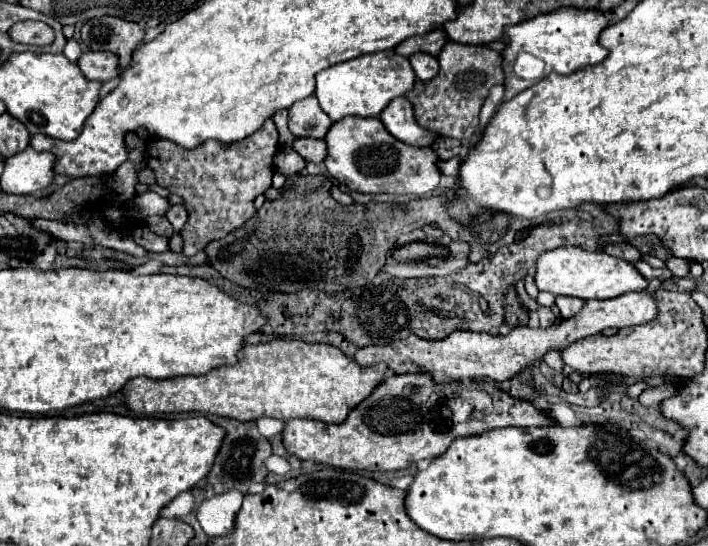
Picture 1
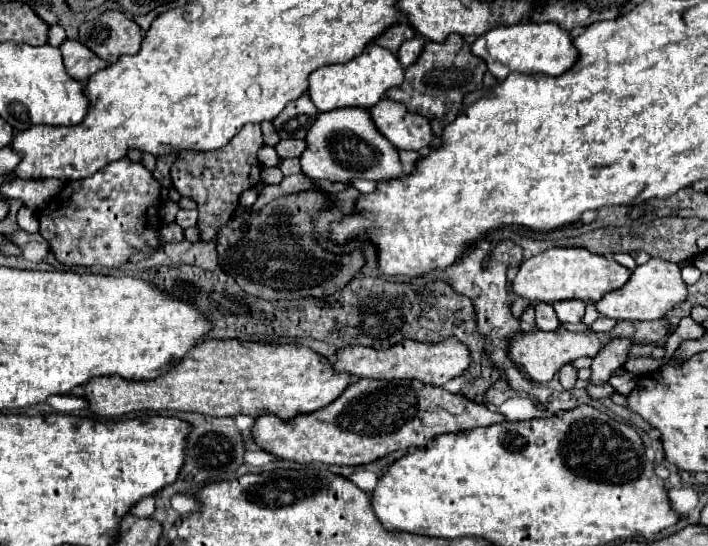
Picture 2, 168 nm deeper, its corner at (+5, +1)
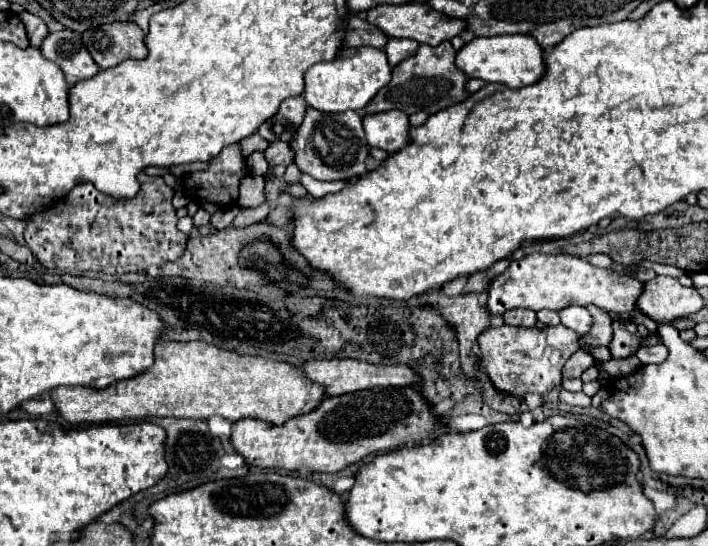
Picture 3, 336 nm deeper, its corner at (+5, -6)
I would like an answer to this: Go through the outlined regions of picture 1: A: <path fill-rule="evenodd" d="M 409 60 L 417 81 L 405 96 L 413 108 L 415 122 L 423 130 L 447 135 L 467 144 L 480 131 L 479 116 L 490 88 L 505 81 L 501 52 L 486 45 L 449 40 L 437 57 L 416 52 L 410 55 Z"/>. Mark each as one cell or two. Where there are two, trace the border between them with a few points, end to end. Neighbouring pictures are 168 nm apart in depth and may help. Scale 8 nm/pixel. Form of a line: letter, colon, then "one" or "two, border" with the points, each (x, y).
A: two, border (437, 57), (437, 72), (425, 80), (417, 80)

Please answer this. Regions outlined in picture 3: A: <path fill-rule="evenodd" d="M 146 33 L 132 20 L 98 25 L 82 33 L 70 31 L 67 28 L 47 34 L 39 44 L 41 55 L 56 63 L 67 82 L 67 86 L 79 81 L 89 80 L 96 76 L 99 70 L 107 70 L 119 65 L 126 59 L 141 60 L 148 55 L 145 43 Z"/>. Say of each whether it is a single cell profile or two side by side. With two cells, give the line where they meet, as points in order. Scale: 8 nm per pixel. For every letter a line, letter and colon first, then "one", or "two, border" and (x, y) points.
A: two, border (81, 35), (84, 47), (100, 69)

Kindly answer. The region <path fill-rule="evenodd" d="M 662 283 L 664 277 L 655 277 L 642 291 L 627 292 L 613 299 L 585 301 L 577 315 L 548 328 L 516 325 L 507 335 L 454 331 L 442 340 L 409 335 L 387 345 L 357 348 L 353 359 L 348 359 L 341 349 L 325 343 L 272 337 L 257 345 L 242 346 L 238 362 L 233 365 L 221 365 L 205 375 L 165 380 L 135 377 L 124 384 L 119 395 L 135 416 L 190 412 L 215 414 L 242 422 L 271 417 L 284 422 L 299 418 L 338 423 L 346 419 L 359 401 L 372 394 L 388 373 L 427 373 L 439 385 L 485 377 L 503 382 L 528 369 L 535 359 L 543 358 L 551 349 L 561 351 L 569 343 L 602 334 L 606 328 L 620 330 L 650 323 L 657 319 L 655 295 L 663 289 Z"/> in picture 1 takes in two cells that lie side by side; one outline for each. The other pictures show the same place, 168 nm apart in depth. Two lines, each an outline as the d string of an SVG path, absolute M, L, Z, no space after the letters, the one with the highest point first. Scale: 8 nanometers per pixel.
M655 277L647 282L646 288L643 288L642 291L627 292L624 295L613 297L613 299L585 301L584 307L582 307L582 310L577 315L562 319L559 325L553 324L548 328L536 325L534 326L535 329L532 329L532 324L527 326L516 325L507 335L487 335L473 331L454 331L454 333L451 333L442 340L427 340L421 339L416 335L409 335L406 339L393 341L387 345L357 348L353 361L362 367L382 363L388 367L389 373L393 374L427 373L432 377L432 381L439 385L485 377L497 382L503 382L519 375L521 370L528 369L530 365L533 365L535 359L543 358L544 354L551 349L561 351L561 348L567 347L569 343L574 343L574 341L579 341L585 337L591 337L591 335L602 334L602 331L606 328L620 330L623 327L644 325L657 319L658 306L655 295L659 290L663 289L662 283L664 283L664 277Z
M272 337L257 345L242 346L238 362L233 365L208 371L205 375L181 376L172 379L155 380L150 377L135 377L129 379L122 387L120 396L123 404L135 416L171 416L176 413L215 414L235 421L254 421L260 417L271 417L288 421L290 419L310 419L322 423L338 423L346 419L359 401L374 392L374 388L389 373L388 367L382 363L362 367L353 359L332 345L325 343L309 343L295 338L285 340L284 337Z

